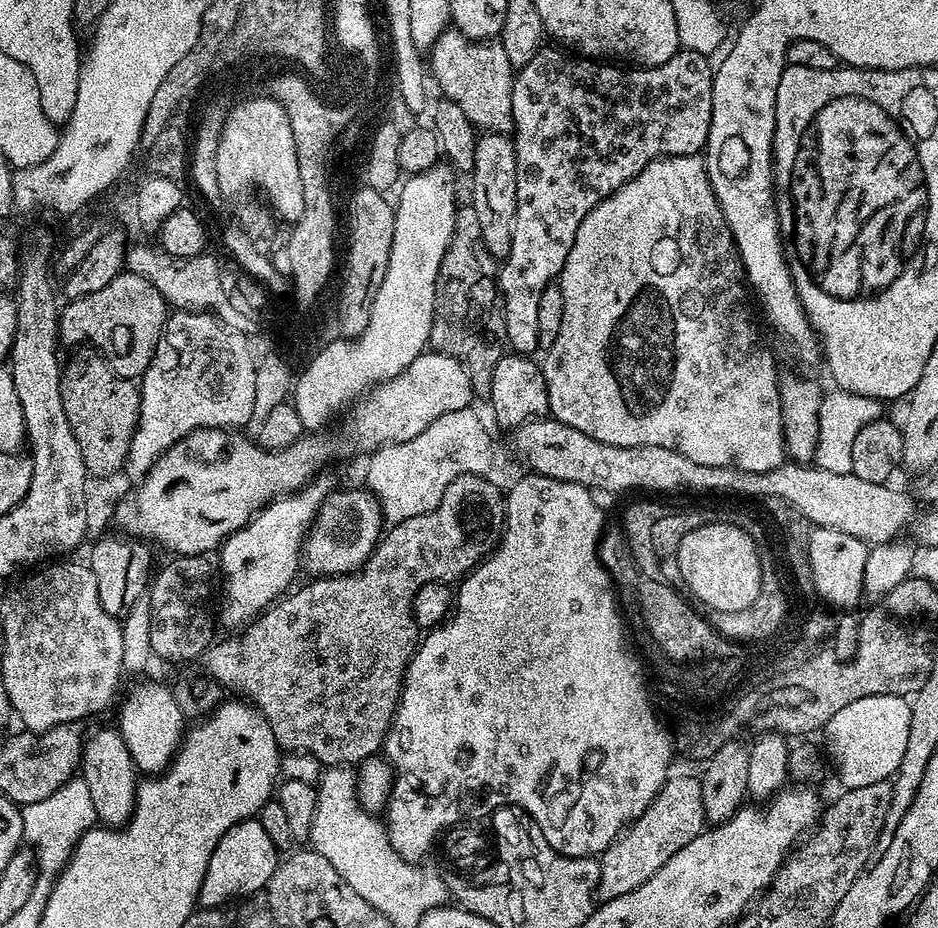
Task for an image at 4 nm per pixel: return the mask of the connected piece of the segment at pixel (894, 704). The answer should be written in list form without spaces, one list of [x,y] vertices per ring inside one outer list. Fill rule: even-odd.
[[[874,695],[850,702],[825,724],[826,746],[845,789],[891,779],[904,761],[909,742],[911,703],[898,695]]]

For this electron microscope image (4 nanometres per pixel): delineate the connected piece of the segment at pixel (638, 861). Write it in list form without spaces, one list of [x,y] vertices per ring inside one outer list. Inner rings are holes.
[[[669,775],[662,790],[650,802],[650,806],[633,820],[623,832],[620,833],[608,849],[600,853],[600,877],[596,887],[597,897],[601,901],[622,898],[622,894],[630,894],[630,890],[638,890],[646,878],[654,878],[682,846],[690,846],[694,838],[705,831],[704,807],[702,806],[702,786],[699,779],[692,776]]]

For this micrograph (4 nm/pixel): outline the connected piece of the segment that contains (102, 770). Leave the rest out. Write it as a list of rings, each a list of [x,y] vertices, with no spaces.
[[[119,727],[100,728],[97,732],[89,731],[85,735],[79,771],[90,790],[97,821],[110,828],[119,828],[127,824],[132,811],[136,809],[138,769],[130,758],[130,750],[126,750],[126,742]]]

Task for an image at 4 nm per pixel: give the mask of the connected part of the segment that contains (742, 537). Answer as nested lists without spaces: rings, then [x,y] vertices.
[[[724,522],[690,530],[677,550],[680,580],[711,611],[746,610],[758,598],[762,557],[746,527]]]

